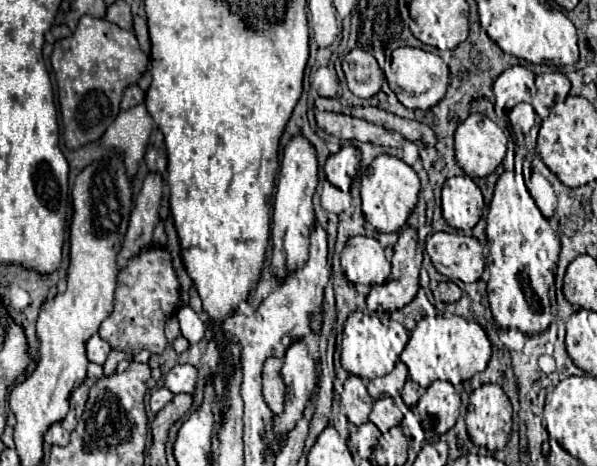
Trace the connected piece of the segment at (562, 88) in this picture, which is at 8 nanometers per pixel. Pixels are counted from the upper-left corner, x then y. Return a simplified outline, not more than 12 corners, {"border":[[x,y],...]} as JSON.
{"border":[[561,72],[536,76],[532,106],[540,118],[564,101],[570,81]]}

